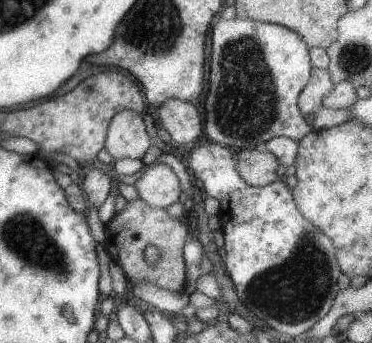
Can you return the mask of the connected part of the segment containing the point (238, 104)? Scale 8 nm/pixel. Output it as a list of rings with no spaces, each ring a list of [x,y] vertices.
[[[236,17],[221,19],[211,30],[209,94],[205,100],[207,139],[233,150],[261,148],[268,140],[284,136],[298,143],[314,130],[311,120],[302,114],[298,96],[313,74],[310,46],[299,33],[275,23],[262,23]]]

